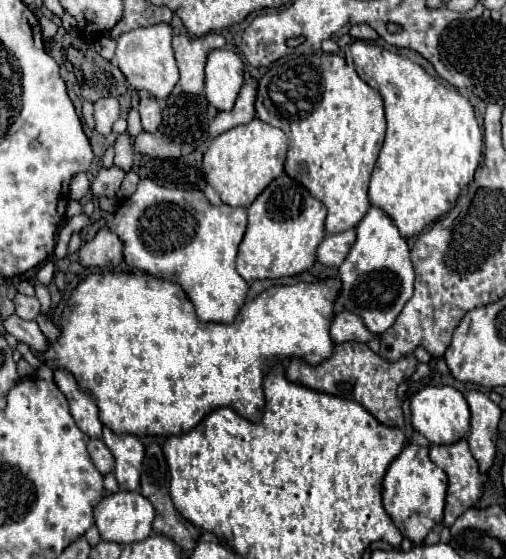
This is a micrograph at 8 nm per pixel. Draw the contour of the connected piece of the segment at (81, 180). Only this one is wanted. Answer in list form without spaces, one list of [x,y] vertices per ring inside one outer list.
[[[78,174],[72,178],[70,182],[70,198],[72,200],[82,200],[90,190],[90,182],[86,178],[86,174]]]

